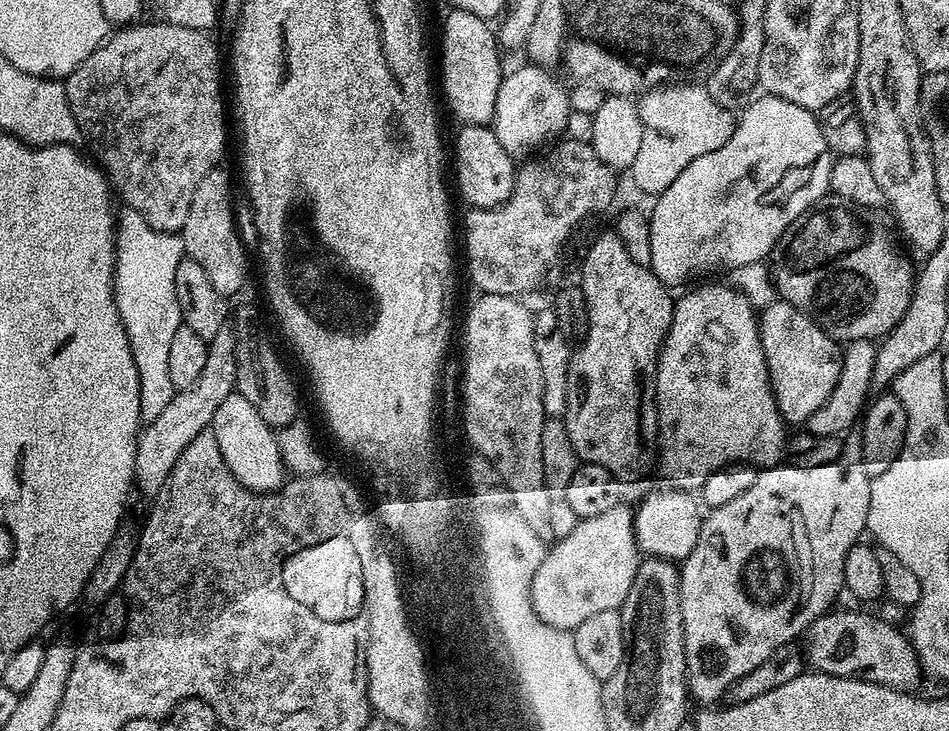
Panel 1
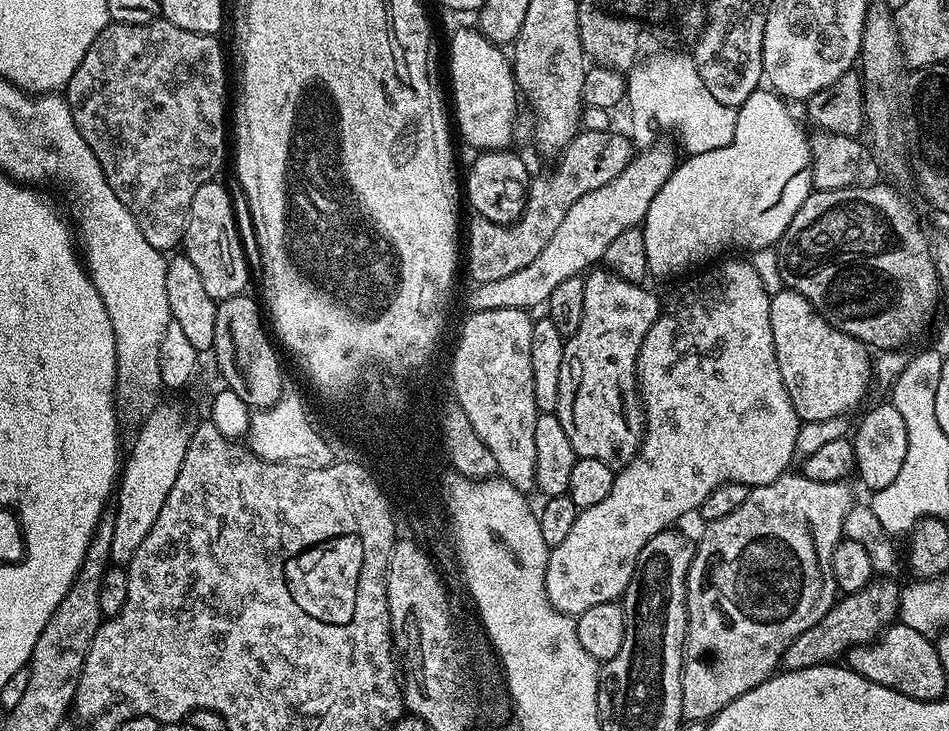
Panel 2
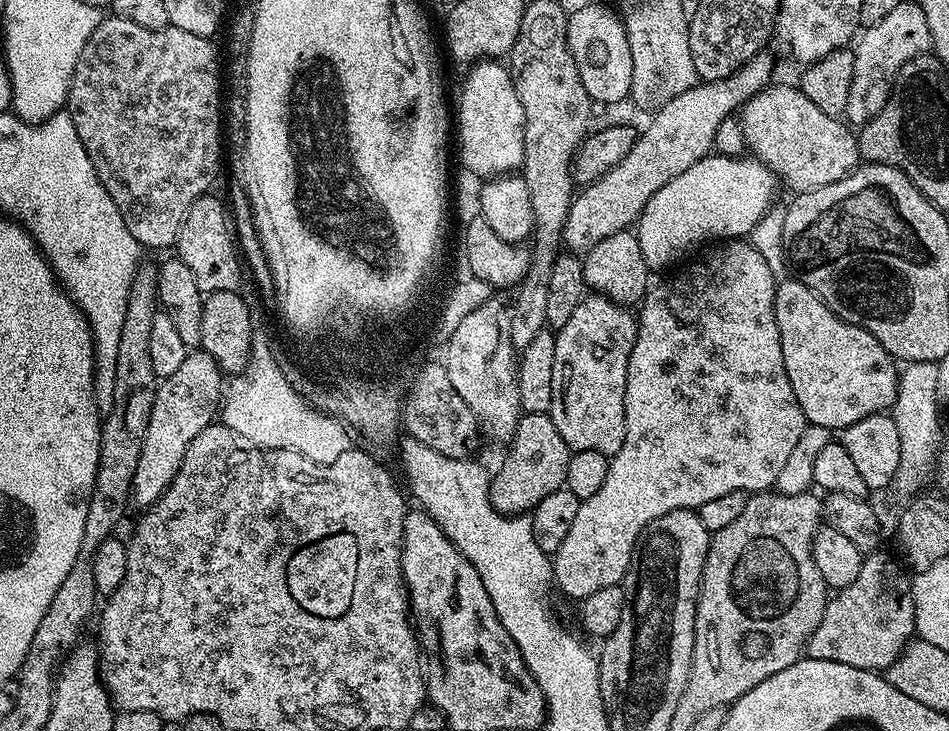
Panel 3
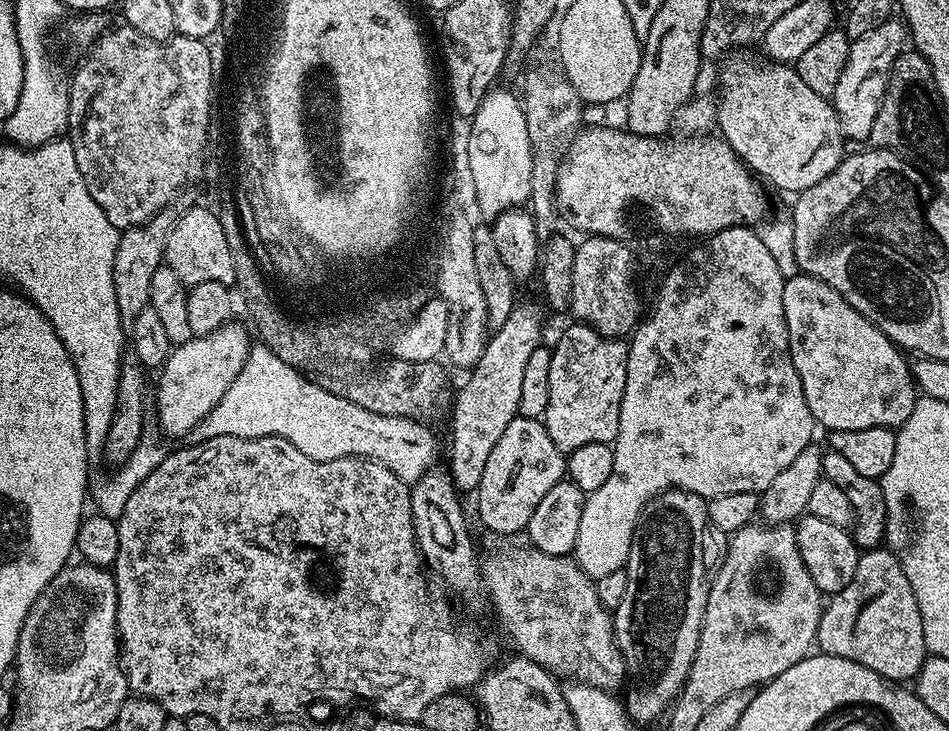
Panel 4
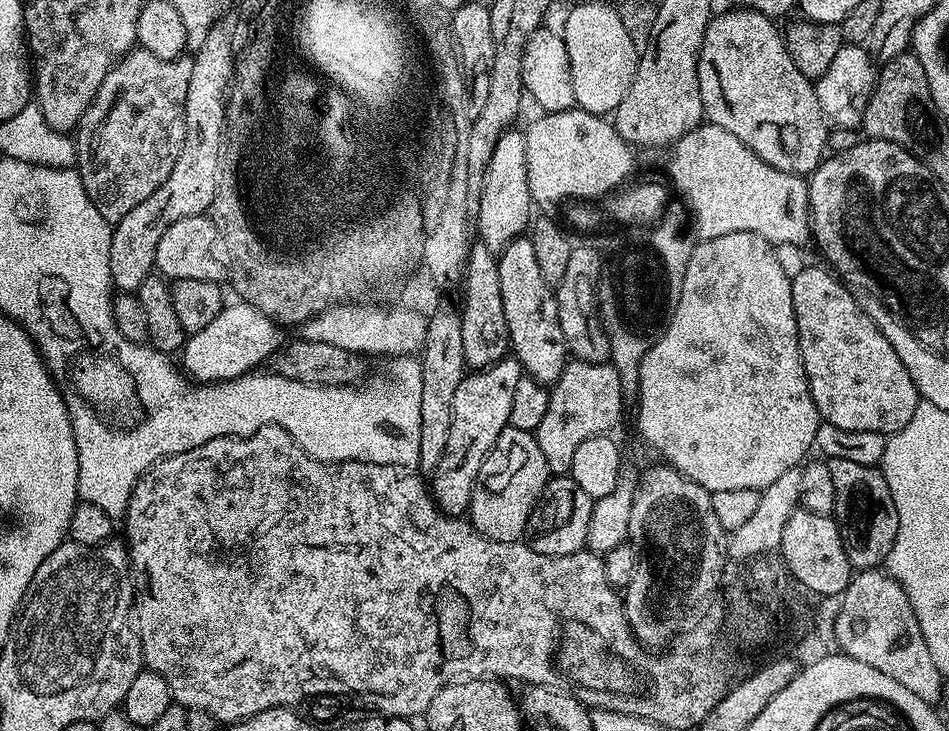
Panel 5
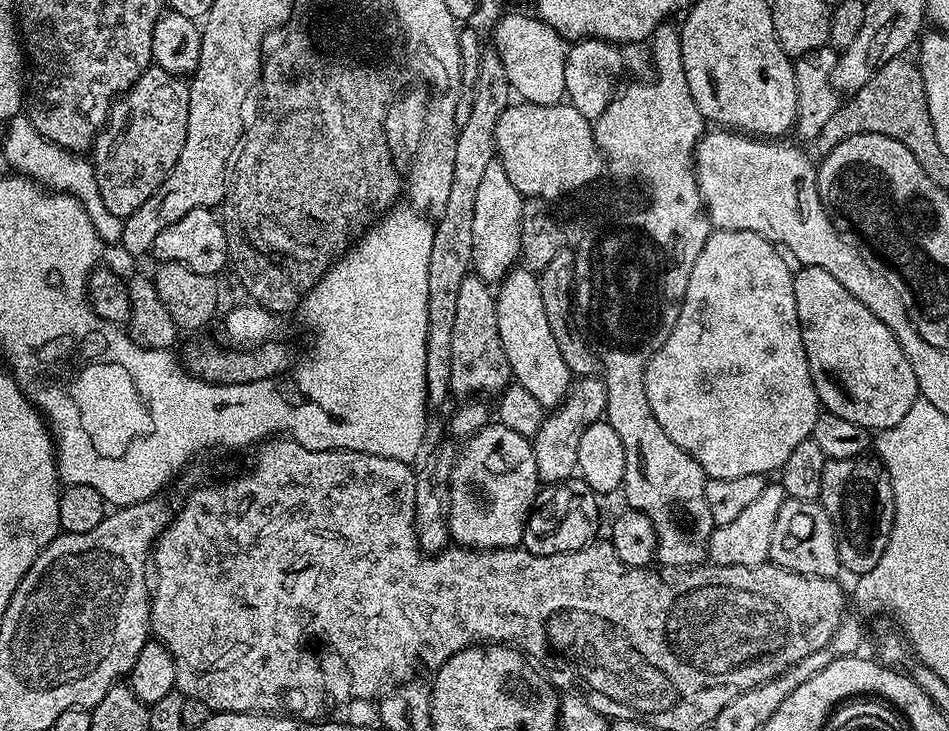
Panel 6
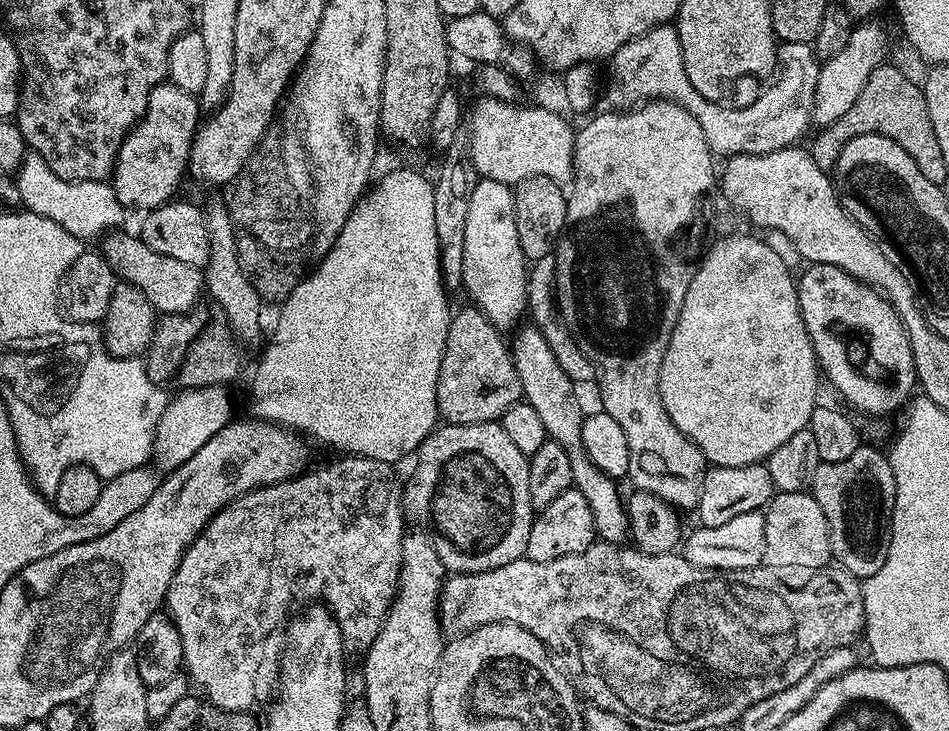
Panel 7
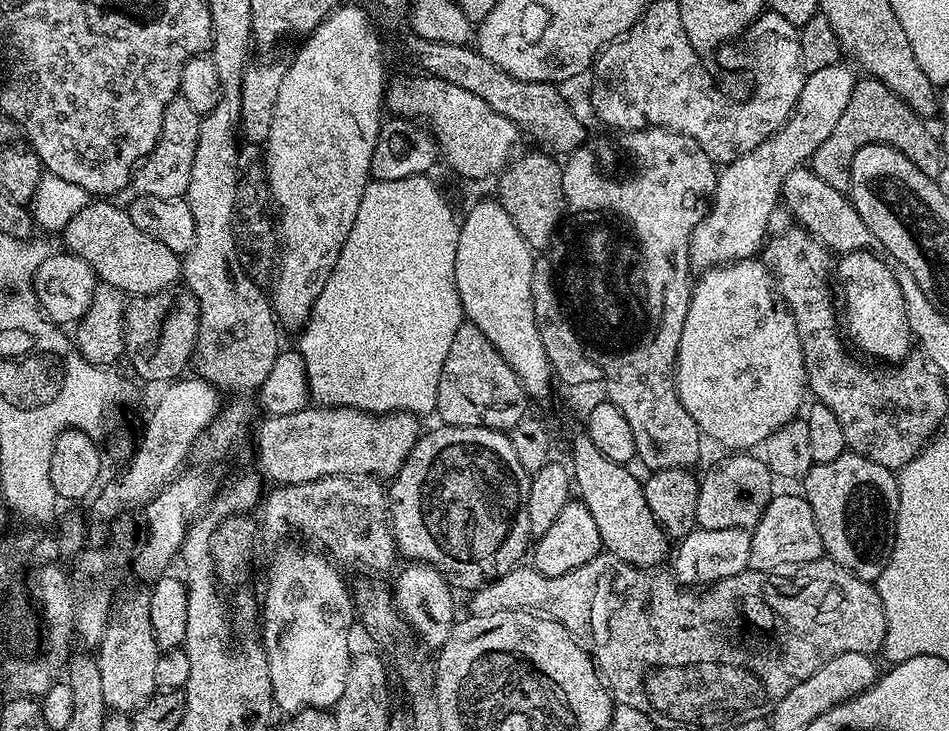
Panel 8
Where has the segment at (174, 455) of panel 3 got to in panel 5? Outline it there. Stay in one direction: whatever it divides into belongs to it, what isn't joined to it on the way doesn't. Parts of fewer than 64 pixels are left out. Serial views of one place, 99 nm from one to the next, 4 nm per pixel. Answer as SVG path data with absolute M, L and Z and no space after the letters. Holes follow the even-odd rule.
M243 302L225 303L214 322L202 330L191 333L184 341L182 368L193 381L214 384L222 380L236 380L259 369L263 362L271 361L272 355L285 343L281 325L275 324L262 310Z

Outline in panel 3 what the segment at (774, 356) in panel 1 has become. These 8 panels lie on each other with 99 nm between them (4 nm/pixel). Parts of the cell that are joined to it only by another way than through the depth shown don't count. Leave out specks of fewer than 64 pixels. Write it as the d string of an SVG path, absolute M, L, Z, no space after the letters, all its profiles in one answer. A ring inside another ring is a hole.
M795 278L781 280L777 283L774 294L774 314L778 322L778 334L782 338L782 362L786 362L786 378L790 378L790 386L794 386L794 398L798 398L798 406L802 406L802 414L809 425L839 430L854 422L862 422L862 418L870 418L874 414L888 412L891 409L896 400L898 364L882 346L882 342L878 342L878 338L874 338L874 334L870 334L865 328L859 328L842 318L838 318L838 314L834 314L834 310L830 310L830 306L826 306L826 302L822 302L822 298L818 298L818 294L814 294L814 290L810 290L810 286L806 286L801 280Z

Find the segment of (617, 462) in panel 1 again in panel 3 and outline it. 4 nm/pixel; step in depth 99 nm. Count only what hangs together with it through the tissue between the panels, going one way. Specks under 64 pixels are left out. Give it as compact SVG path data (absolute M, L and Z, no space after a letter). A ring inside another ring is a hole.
M599 294L585 295L584 301L574 310L570 322L556 332L554 342L554 398L551 418L558 426L558 434L567 442L572 452L598 450L598 454L613 457L626 442L626 370L630 350L636 341L637 317L632 316L623 304L616 304Z

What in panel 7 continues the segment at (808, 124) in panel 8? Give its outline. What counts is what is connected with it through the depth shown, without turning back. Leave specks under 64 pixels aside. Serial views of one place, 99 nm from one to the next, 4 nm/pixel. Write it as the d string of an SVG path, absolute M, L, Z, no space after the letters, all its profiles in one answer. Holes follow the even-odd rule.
M860 22L853 27L850 38L838 54L827 57L820 65L818 86L814 90L814 106L812 107L812 124L823 126L830 122L838 122L854 101L858 94L862 94L862 86L866 86L866 78L874 74L879 64L885 63L888 52L888 32L876 22Z

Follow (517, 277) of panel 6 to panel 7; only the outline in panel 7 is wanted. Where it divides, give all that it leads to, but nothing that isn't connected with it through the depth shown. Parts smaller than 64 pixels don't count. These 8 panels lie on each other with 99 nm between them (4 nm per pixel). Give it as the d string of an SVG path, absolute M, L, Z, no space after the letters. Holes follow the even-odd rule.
M523 326L515 329L516 337L510 340L510 351L512 361L518 370L520 387L523 399L530 406L534 406L538 418L542 418L542 426L546 426L546 434L549 440L557 440L566 450L570 458L570 474L572 483L590 502L590 514L594 514L594 526L596 535L603 543L620 544L629 535L628 514L625 512L625 501L620 500L620 492L617 481L612 477L602 474L590 462L586 450L582 446L582 422L584 421L585 409L580 409L580 400L576 397L578 392L577 385L573 384L572 379L558 366L554 359L554 353L550 351L550 345L546 343L546 338L534 326Z

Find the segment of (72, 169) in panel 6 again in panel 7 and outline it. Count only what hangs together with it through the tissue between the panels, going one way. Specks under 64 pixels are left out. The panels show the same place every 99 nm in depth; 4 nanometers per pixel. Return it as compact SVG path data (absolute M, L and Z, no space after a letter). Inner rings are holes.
M29 151L25 155L14 179L16 189L20 195L20 204L27 211L42 214L42 218L50 218L50 222L58 222L58 226L62 226L62 230L70 230L70 234L74 234L81 242L88 242L88 240L94 239L95 236L97 238L103 237L123 225L120 223L123 222L124 216L126 216L126 210L118 202L111 183L102 180L63 180L58 178L58 174L54 174L54 170L50 170L50 166L46 166L44 159L34 151Z

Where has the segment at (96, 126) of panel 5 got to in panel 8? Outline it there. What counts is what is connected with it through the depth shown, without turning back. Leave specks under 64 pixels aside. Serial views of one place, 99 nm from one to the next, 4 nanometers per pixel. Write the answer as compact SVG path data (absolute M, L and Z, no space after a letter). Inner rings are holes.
M177 98L170 102L170 106L166 106L166 114L162 118L162 134L158 138L158 142L154 146L154 150L150 150L150 154L141 162L132 174L131 187L137 188L135 191L142 196L150 198L184 198L188 195L188 187L190 186L190 170L194 166L194 150L198 150L198 126L200 125L201 113L194 110L194 106L190 106L190 102L186 102L182 98Z

